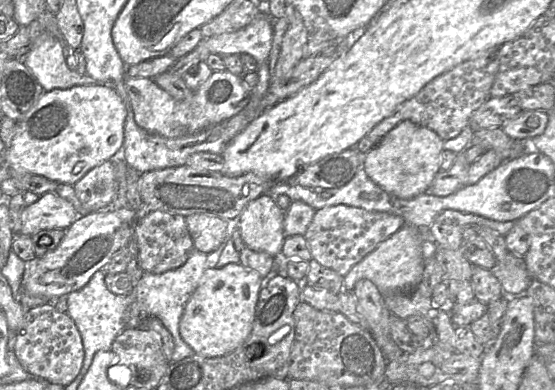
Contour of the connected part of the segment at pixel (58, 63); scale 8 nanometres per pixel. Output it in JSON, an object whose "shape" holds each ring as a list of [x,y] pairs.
{"shape":[[[44,33],[24,58],[24,63],[46,92],[80,85],[102,84],[86,73],[80,75],[70,70],[66,62],[66,50],[67,47],[60,40]]]}

